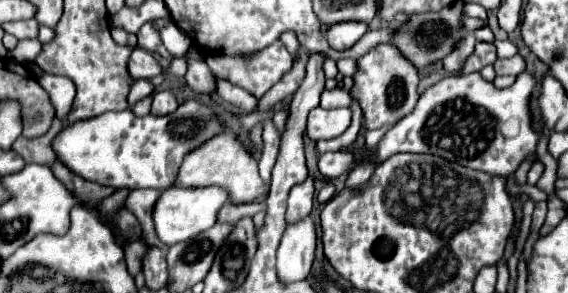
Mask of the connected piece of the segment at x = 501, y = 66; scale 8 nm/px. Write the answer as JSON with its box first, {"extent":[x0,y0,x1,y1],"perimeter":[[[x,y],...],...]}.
{"extent":[494,56,524,76],"perimeter":[[[512,56],[512,58],[504,58],[504,60],[496,60],[494,62],[494,70],[498,76],[518,76],[524,70],[524,58],[522,56]]]}

